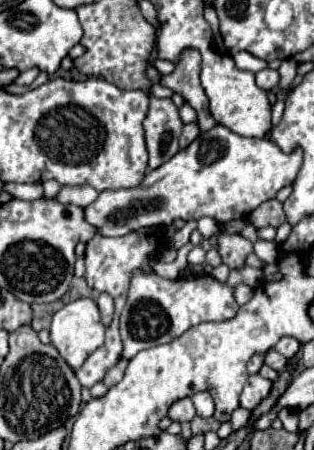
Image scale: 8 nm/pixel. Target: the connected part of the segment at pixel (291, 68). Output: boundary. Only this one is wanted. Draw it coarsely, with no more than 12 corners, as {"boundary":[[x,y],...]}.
{"boundary":[[285,59],[278,72],[279,85],[269,91],[277,95],[291,85],[297,75],[297,63]]}

